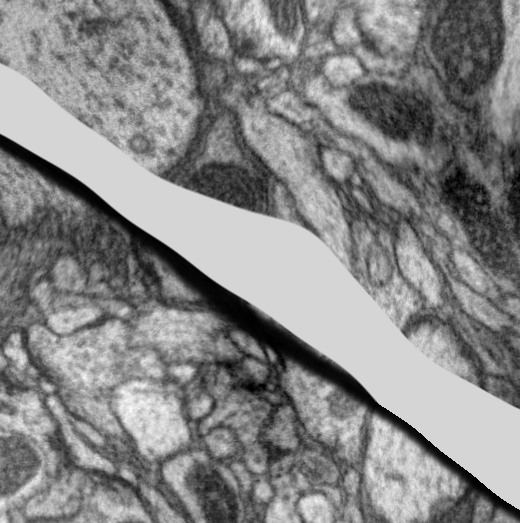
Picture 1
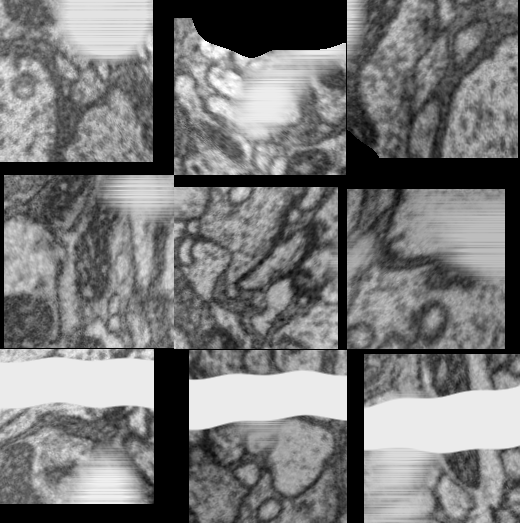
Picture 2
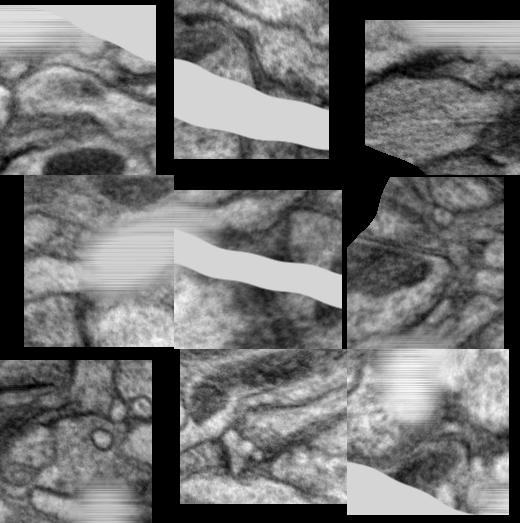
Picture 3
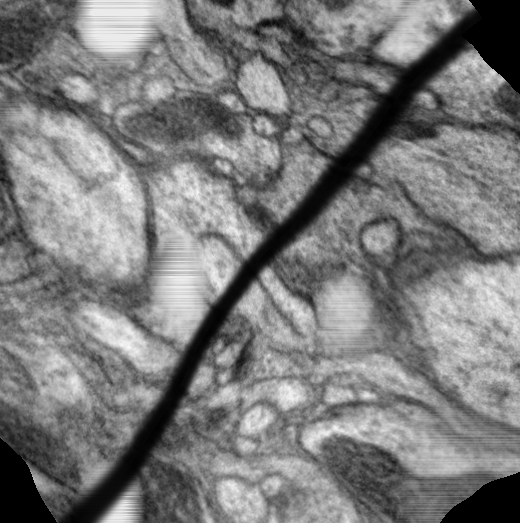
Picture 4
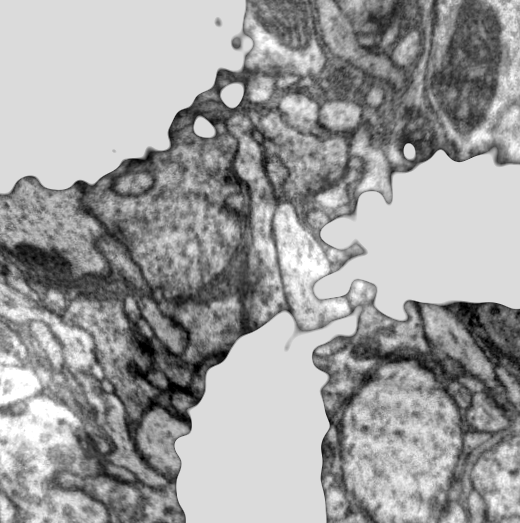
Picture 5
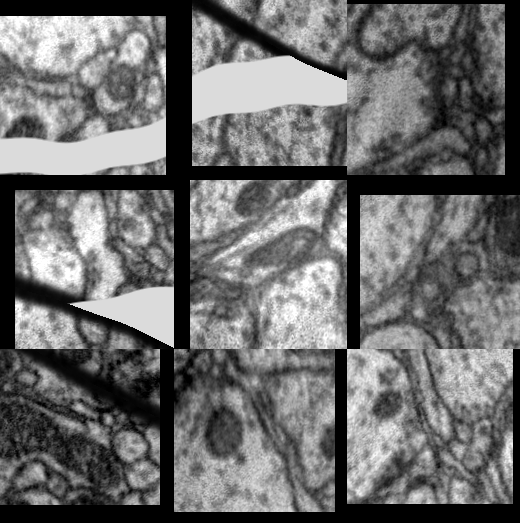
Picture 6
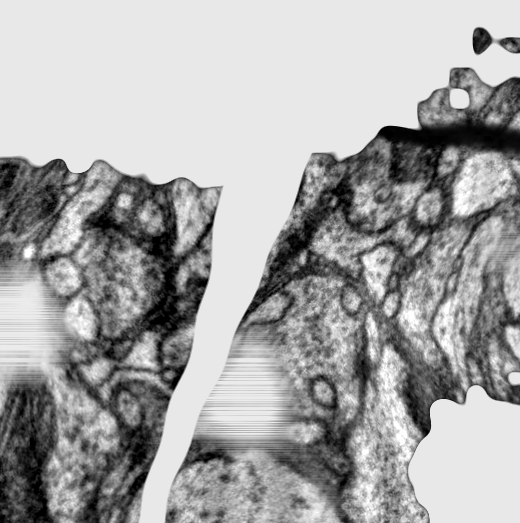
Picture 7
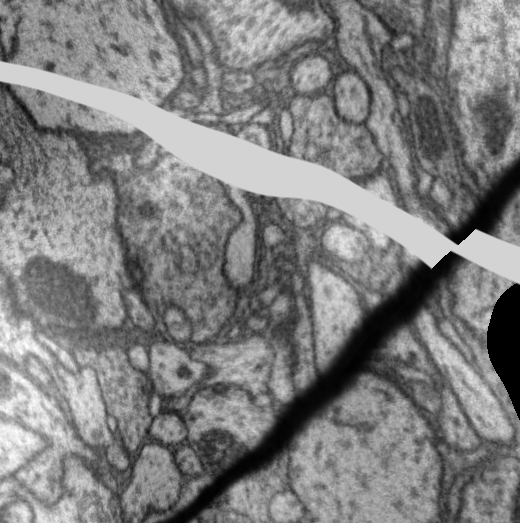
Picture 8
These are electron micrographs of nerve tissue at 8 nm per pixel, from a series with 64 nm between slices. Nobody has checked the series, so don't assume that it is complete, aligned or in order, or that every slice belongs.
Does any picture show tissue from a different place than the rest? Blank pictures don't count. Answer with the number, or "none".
6

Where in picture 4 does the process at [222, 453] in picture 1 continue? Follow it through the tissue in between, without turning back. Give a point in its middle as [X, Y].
[233, 103]

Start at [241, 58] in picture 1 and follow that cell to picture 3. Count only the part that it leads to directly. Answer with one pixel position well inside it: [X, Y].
[444, 308]

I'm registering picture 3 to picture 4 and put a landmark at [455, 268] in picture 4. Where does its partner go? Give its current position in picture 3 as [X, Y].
[410, 49]

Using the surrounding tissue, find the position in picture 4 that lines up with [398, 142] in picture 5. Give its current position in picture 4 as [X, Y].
[197, 422]

